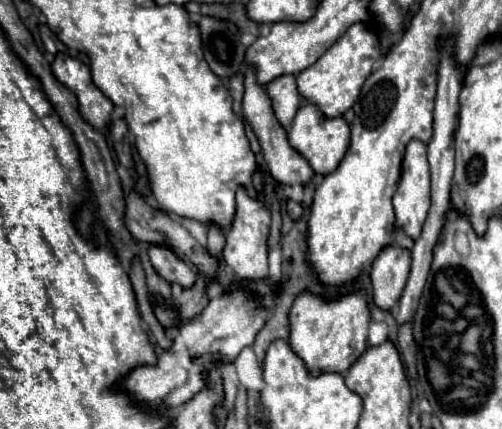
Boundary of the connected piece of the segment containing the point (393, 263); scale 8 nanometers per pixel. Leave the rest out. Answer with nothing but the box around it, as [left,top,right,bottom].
[371,246,411,310]

